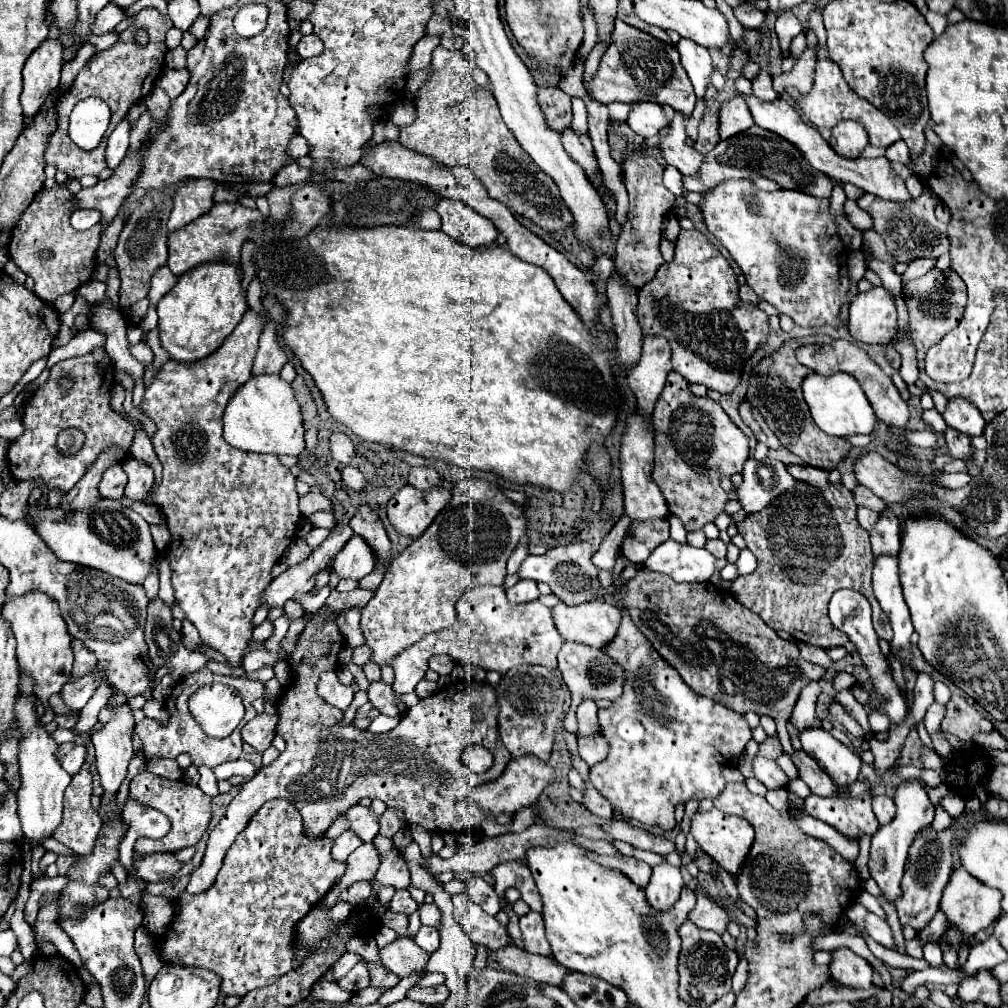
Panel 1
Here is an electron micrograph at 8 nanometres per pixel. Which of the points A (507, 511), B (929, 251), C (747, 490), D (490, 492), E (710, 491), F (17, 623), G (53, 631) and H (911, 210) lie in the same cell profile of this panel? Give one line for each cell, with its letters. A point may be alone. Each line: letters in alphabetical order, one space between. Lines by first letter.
A D
B H
C
E
F G

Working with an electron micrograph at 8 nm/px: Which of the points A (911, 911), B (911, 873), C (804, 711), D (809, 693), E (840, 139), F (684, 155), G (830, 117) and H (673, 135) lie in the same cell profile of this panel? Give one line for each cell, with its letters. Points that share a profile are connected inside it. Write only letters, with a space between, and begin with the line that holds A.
A B
C D
E
F H
G

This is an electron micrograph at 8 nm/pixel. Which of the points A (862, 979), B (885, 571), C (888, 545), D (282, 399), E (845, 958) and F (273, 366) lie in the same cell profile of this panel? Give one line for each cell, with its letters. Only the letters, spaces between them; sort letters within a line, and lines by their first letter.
A E
B
C
D
F

